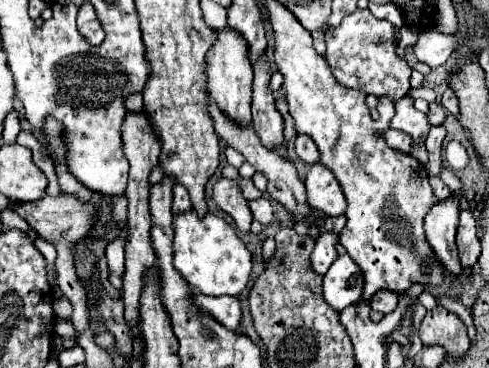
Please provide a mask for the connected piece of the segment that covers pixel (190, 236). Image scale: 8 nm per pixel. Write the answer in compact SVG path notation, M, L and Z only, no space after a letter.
M195 210L173 214L173 266L187 284L207 296L237 296L251 274L251 252L223 218L207 212L203 218Z

